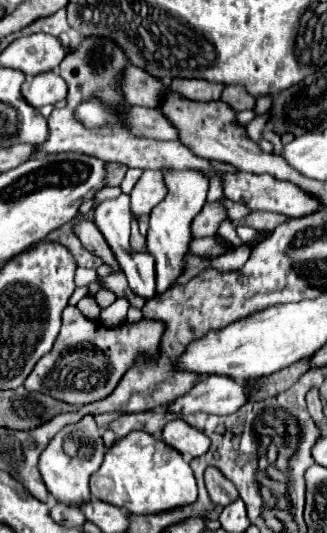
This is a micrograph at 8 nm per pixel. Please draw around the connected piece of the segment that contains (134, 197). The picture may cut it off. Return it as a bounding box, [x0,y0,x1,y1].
[130,170,166,216]

